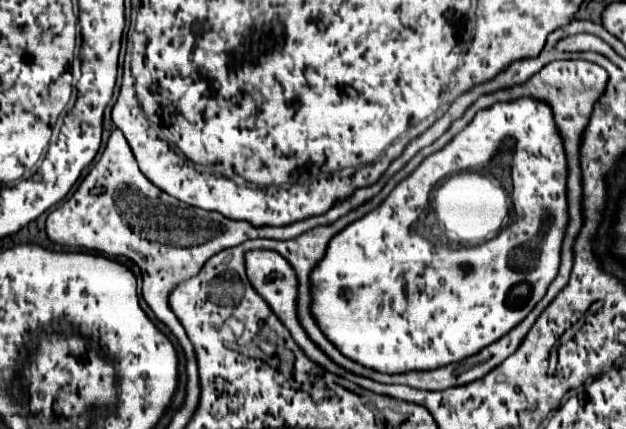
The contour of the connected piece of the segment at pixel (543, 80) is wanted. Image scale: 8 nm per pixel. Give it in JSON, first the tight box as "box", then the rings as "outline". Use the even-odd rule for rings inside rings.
{"box":[384,60,608,270],"outline":[[[558,60],[558,62],[550,62],[546,64],[538,74],[534,74],[534,78],[518,84],[518,86],[510,86],[510,88],[502,88],[502,90],[496,90],[496,92],[490,92],[490,94],[484,94],[480,96],[464,114],[462,118],[458,118],[450,130],[446,130],[446,134],[442,134],[434,144],[430,144],[428,148],[422,148],[400,172],[396,172],[384,188],[392,190],[396,186],[396,182],[400,182],[402,178],[406,178],[426,156],[438,152],[444,144],[450,142],[450,138],[454,134],[458,134],[462,128],[466,128],[470,124],[470,120],[474,118],[474,114],[478,110],[484,110],[484,108],[490,108],[492,104],[496,102],[508,102],[508,100],[514,100],[514,98],[520,98],[520,96],[532,96],[532,98],[540,98],[544,102],[548,102],[552,106],[552,112],[554,112],[554,120],[556,120],[556,126],[558,130],[562,130],[562,138],[564,138],[564,146],[568,148],[566,150],[567,160],[570,162],[568,166],[568,212],[570,212],[570,224],[566,228],[566,238],[562,243],[562,266],[560,270],[572,270],[574,261],[574,242],[578,238],[578,232],[584,224],[584,218],[582,216],[582,173],[580,167],[580,146],[582,146],[582,130],[586,130],[586,122],[590,122],[590,114],[594,110],[594,104],[598,102],[598,98],[602,96],[602,90],[606,90],[606,82],[608,82],[608,74],[602,66],[594,64],[594,62],[586,62],[586,60]]]}

